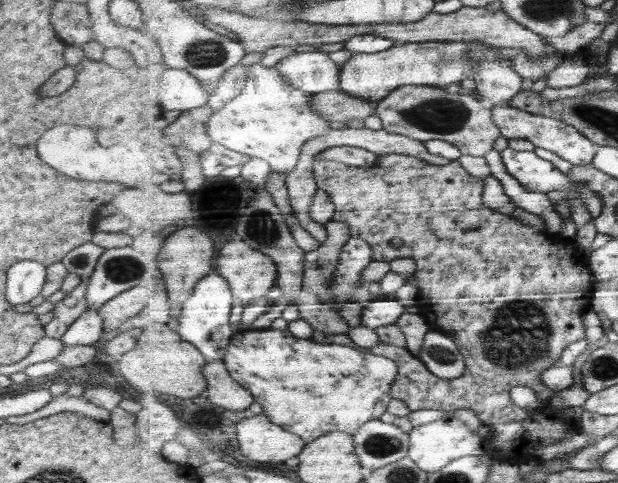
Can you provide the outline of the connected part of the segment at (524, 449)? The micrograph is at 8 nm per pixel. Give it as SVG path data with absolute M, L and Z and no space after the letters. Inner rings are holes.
M319 154L316 156L316 161L312 164L312 171L316 173L319 188L328 192L332 196L333 202L337 205L337 212L333 220L350 224L352 234L354 236L360 236L374 248L373 258L375 261L393 262L393 260L397 260L397 258L413 258L416 260L417 270L415 277L419 279L418 282L421 282L421 288L423 288L421 292L423 292L425 298L429 298L429 304L435 304L435 306L429 306L429 310L431 310L429 314L433 314L433 310L435 310L435 314L437 314L437 318L439 318L439 324L437 324L437 322L430 323L432 330L441 330L443 333L449 334L452 338L454 336L456 342L462 344L461 349L467 361L467 372L461 378L453 379L441 378L440 376L434 375L433 372L426 371L425 364L421 362L420 358L415 356L408 347L381 342L379 346L371 349L365 348L365 352L371 351L373 354L398 361L400 373L392 390L394 398L404 400L412 412L425 409L437 409L455 413L462 408L472 408L479 414L482 423L492 428L492 435L487 442L488 453L493 457L494 461L501 463L515 463L520 465L521 462L528 462L528 464L530 462L537 462L535 456L540 448L545 448L550 444L567 440L574 435L574 432L579 431L580 427L576 424L576 421L568 420L567 416L565 416L564 408L556 407L553 404L552 398L556 396L556 390L549 388L549 386L543 382L543 374L560 363L564 352L571 344L587 339L585 318L590 307L593 306L592 299L595 298L597 281L595 281L595 274L591 266L583 263L583 250L578 248L574 249L570 241L566 240L560 234L550 234L548 231L538 230L538 228L534 226L527 226L522 220L518 219L517 215L505 214L504 212L497 212L497 210L489 208L484 201L486 179L480 176L473 176L463 166L460 160L453 161L451 164L445 166L437 166L418 156L382 154L379 155L377 164L368 167L357 167L349 166L337 160L325 160ZM395 238L401 238L404 243L400 247L395 248L395 246L391 245L391 242L393 242ZM525 384L538 392L540 405L535 411L528 411L526 408L520 407L519 404L509 396L515 387Z

